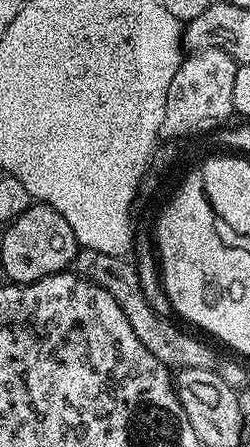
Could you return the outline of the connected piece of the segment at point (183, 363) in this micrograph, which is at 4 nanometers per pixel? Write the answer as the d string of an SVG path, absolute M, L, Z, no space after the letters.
M80 248L75 253L73 268L84 280L91 280L109 294L113 294L113 302L117 302L117 306L121 306L125 318L129 321L129 326L132 327L142 345L169 370L210 367L213 354L206 344L183 332L153 309L146 294L142 291L143 284L136 268L131 264L126 264L127 262L121 256L110 256L109 254L101 254L97 250Z

